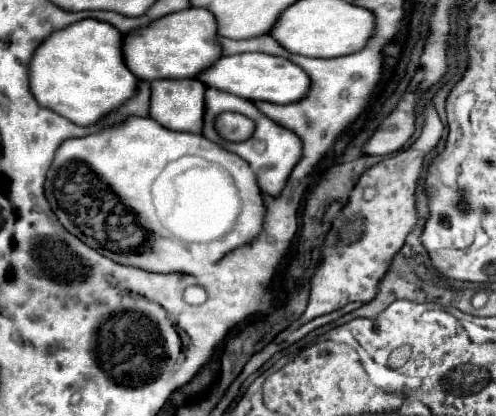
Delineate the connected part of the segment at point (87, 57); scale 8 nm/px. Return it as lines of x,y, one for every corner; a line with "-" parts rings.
83,19
45,39
37,47
29,71
35,99
77,125
93,125
117,111
137,93
139,83
123,59
123,33
97,19

